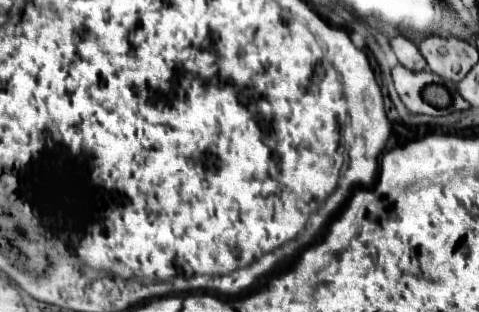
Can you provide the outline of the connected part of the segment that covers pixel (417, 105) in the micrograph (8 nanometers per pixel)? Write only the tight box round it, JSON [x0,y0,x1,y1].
[392,66,442,116]

